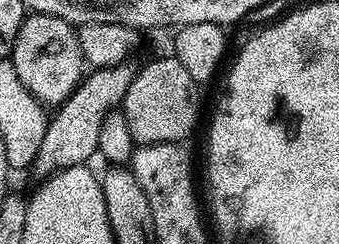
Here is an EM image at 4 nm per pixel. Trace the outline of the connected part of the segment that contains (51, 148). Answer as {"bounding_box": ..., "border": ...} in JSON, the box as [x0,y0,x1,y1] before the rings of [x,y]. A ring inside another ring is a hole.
{"bounding_box":[33,61,137,176],"border":[[[128,61],[119,63],[116,67],[92,70],[75,88],[75,92],[54,108],[47,121],[45,137],[41,137],[41,145],[35,154],[33,171],[39,175],[54,176],[60,169],[81,167],[91,161],[87,159],[96,158],[101,121],[105,121],[107,114],[122,104],[129,85],[133,85],[133,77],[137,70],[136,64],[133,64],[134,62]]]}

